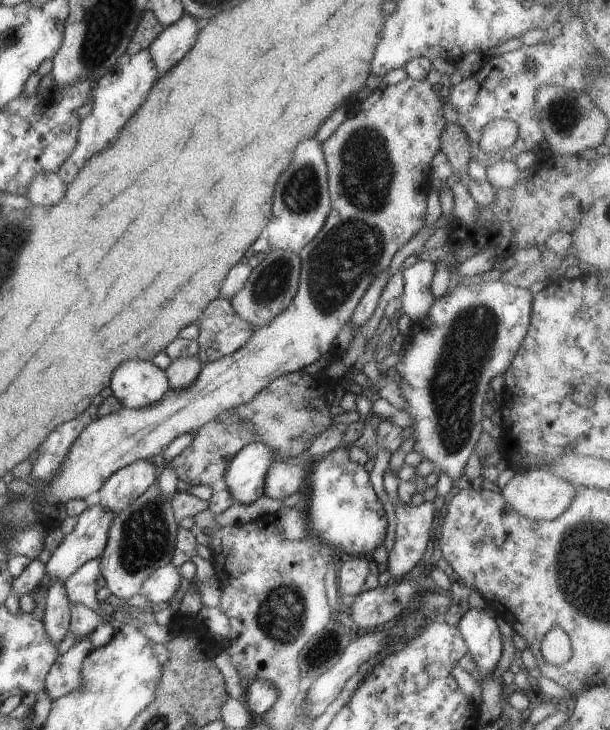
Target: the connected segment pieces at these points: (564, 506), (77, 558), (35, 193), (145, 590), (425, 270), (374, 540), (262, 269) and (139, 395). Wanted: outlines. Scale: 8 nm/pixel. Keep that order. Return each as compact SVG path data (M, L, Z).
M543 469L516 471L516 474L512 476L510 482L504 488L497 488L499 494L502 494L504 500L518 514L534 521L556 520L558 516L562 516L570 508L574 496L578 496L580 489L580 487L574 486L572 482L568 482L568 480L556 476L556 474L547 473Z
M102 503L94 504L86 507L86 509L77 516L74 529L70 534L64 535L60 546L53 552L50 560L48 560L46 572L48 578L45 580L45 584L38 590L38 594L45 595L45 588L47 587L47 581L52 579L62 579L63 582L74 574L83 564L91 561L92 559L98 559L104 552L107 538L109 537L109 530L113 523L114 514L109 508L106 508Z
M41 172L33 178L25 196L31 200L32 205L40 205L43 207L54 206L54 204L58 204L64 198L67 186L57 173Z
M171 562L157 568L143 583L139 594L146 595L147 600L153 604L162 604L172 600L180 586L181 574L178 567Z
M418 260L415 265L402 271L404 278L404 294L401 296L402 308L401 315L408 316L411 322L422 322L434 302L434 296L431 292L431 283L436 274L436 262L428 260Z
M336 447L322 455L308 473L304 489L307 506L303 510L307 530L322 542L326 552L330 551L333 555L372 555L385 538L388 524L386 511L372 487L369 472L364 466L351 462L348 454L342 452L346 450Z
M271 249L263 259L253 265L251 274L244 286L230 298L229 301L234 312L253 329L268 326L273 318L288 308L296 296L300 271L301 258L298 254L282 249Z
M128 360L120 364L109 386L122 406L129 409L157 403L171 390L164 369L152 364L151 360Z

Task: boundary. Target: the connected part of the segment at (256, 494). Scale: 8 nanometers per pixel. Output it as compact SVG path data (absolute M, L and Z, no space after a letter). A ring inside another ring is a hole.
M250 443L241 448L227 464L221 483L230 491L234 502L240 504L252 504L260 498L264 492L266 473L271 464L278 460L278 456L264 443Z

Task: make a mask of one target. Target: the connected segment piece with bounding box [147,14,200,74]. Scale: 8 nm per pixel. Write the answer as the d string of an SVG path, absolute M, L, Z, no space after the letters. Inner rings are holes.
M185 14L178 22L165 27L152 41L147 49L158 74L168 72L194 46L194 40L198 36L198 22L200 21Z

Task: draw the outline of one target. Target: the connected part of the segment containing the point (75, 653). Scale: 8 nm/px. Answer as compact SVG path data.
M84 637L76 640L68 652L56 657L45 678L45 693L50 701L81 687L81 664L94 648L95 644Z

